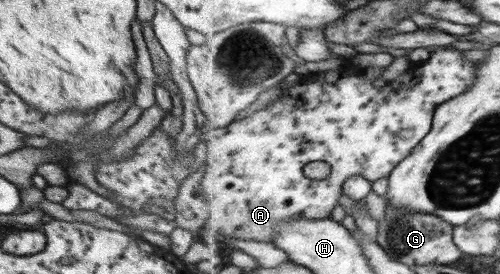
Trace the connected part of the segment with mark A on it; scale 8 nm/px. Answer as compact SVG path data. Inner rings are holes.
M437 49L426 61L414 65L413 72L407 71L380 90L373 86L373 81L363 82L361 75L327 82L325 72L319 72L319 78L315 80L315 104L313 84L299 83L295 88L285 90L277 101L246 118L235 120L225 128L203 129L199 143L200 193L208 213L198 237L223 243L229 239L271 242L283 223L329 218L339 204L348 178L361 175L373 182L389 178L392 170L430 133L437 108L463 94L476 81L478 64L466 60L463 51ZM315 160L331 166L330 174L324 179L310 179L304 173L304 168Z

